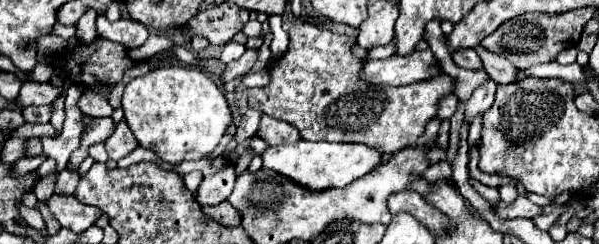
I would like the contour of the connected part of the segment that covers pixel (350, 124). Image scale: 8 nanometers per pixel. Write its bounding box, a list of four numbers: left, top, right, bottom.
[249,23,453,153]

